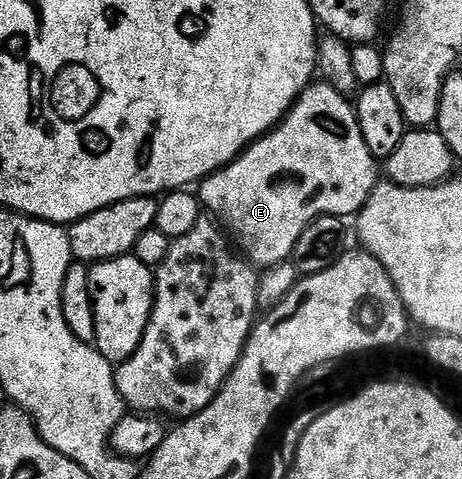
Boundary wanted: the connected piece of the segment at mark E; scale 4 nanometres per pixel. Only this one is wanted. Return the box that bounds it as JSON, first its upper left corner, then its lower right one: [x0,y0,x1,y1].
[197,81,381,269]

